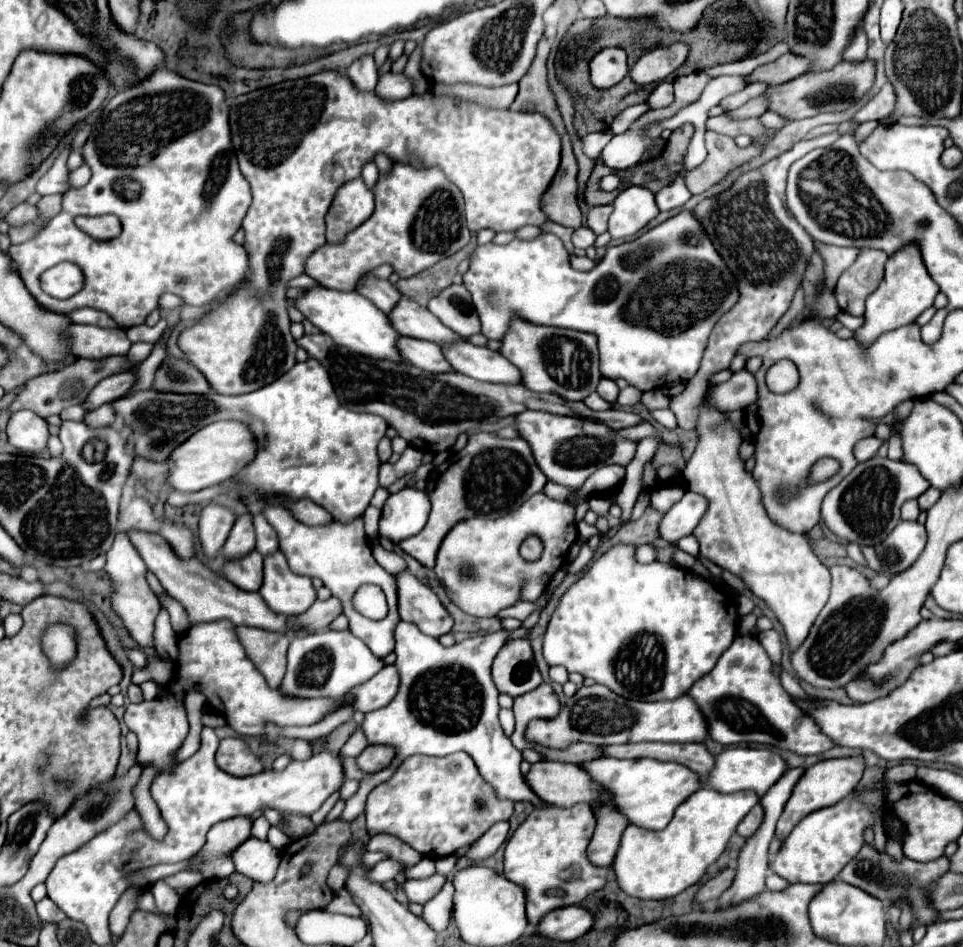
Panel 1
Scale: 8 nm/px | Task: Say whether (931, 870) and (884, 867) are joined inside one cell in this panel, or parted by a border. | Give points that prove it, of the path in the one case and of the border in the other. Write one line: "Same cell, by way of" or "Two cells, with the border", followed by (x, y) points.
Same cell, by way of (907, 877)

